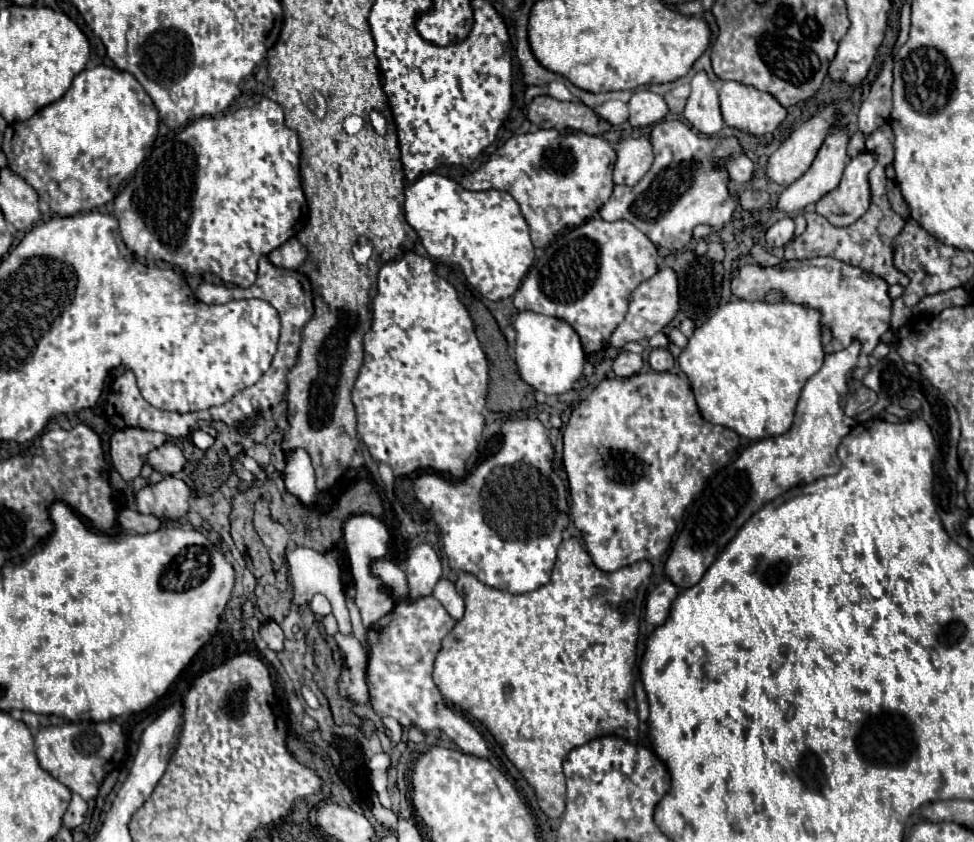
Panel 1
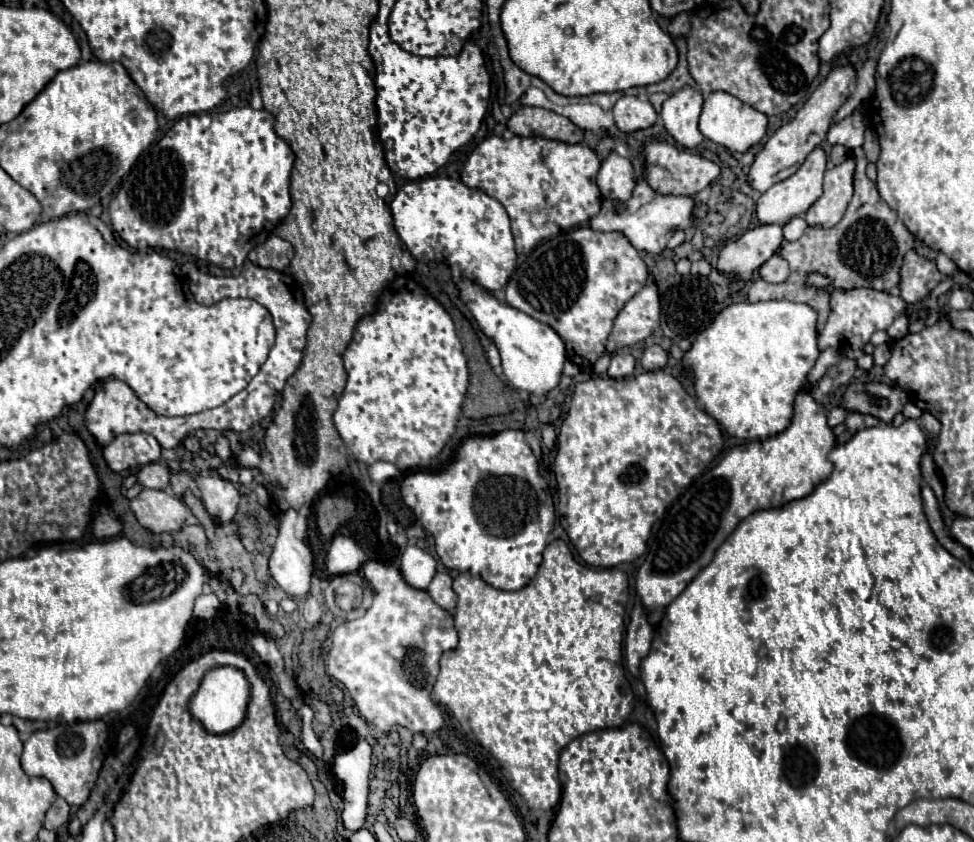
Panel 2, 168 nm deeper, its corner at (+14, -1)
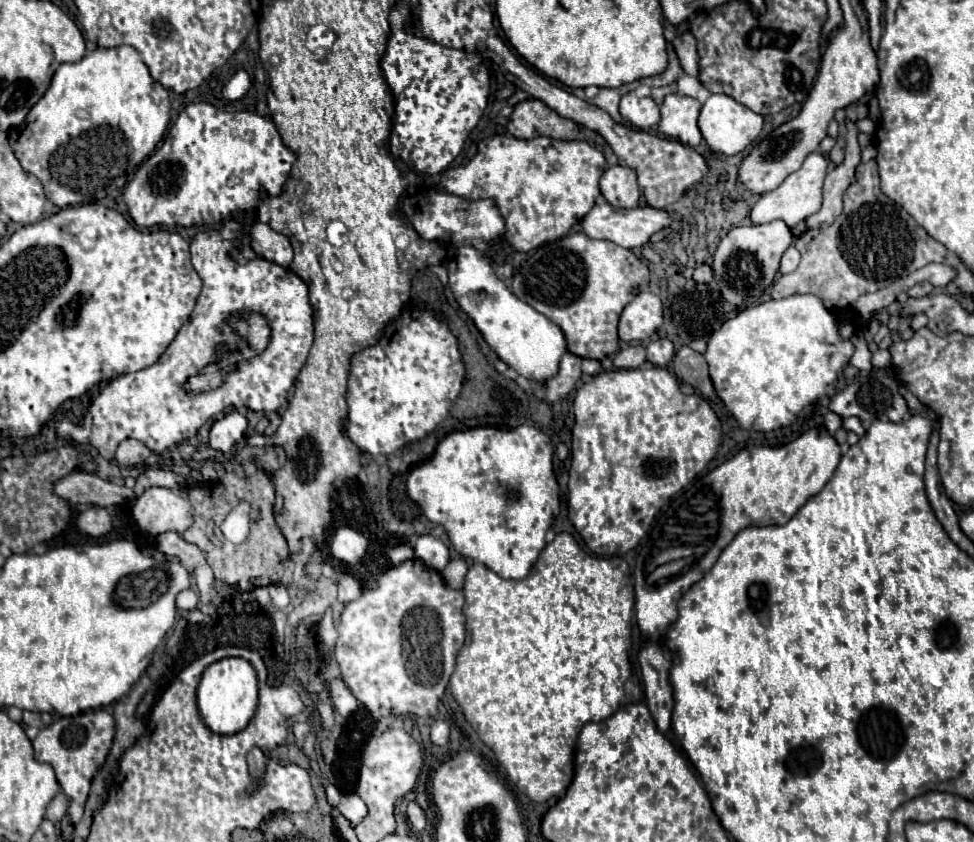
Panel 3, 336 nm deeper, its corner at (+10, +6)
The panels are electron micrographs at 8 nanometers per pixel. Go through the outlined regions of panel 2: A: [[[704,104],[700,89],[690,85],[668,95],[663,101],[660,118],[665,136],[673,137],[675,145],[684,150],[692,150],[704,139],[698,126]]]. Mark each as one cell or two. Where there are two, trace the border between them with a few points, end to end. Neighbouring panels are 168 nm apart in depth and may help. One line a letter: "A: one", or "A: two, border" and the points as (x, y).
A: one

